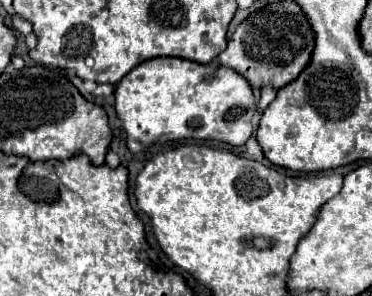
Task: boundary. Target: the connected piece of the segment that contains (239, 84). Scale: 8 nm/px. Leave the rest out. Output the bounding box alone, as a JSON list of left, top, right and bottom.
[113,58,257,152]

